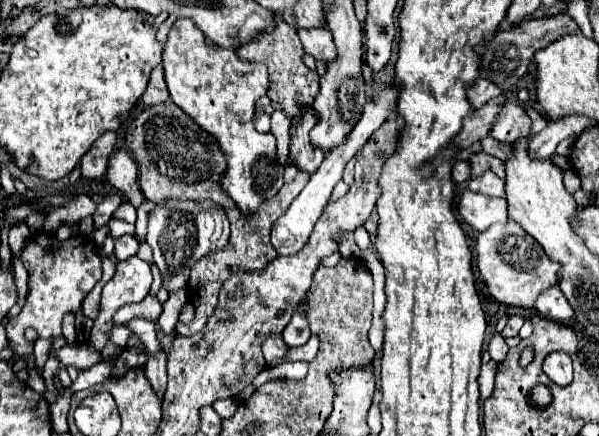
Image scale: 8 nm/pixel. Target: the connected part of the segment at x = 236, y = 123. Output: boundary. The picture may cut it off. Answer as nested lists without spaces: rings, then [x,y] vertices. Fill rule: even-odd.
[[[177,20],[163,48],[163,70],[171,100],[221,144],[229,164],[223,188],[245,214],[255,212],[265,198],[275,196],[283,186],[275,136],[259,134],[253,126],[255,100],[265,96],[269,88],[267,66],[241,60],[237,48],[209,46],[191,20]]]

